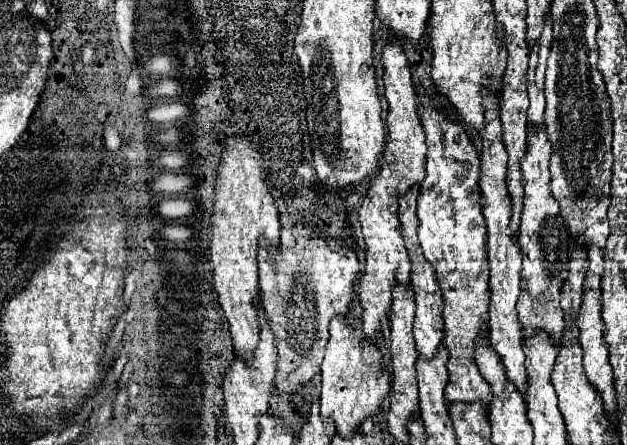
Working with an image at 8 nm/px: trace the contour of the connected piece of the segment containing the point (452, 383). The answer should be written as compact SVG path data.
M427 97L419 99L419 117L427 135L427 177L421 183L417 201L417 217L421 223L419 243L423 247L423 257L436 270L445 305L445 345L451 353L447 361L449 381L445 387L445 401L449 405L479 401L489 407L491 389L475 363L477 339L489 329L487 311L491 301L487 227L479 205L479 155L465 129L435 111Z

